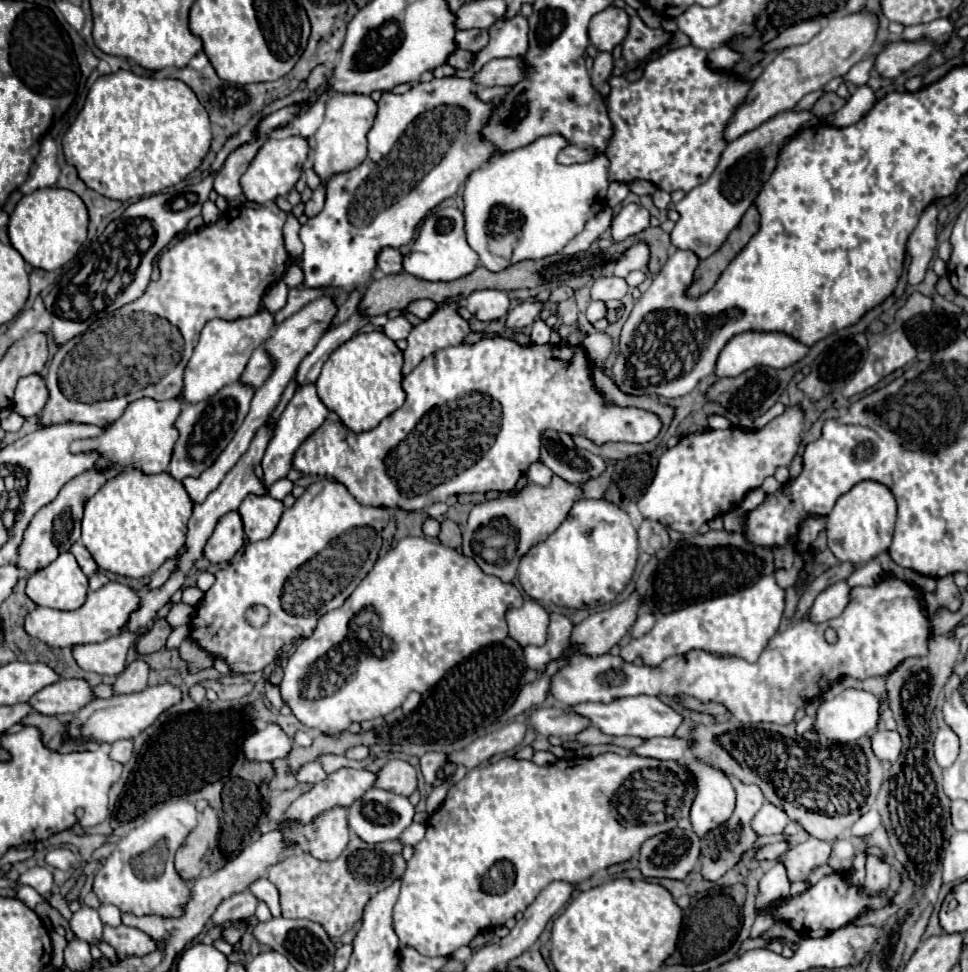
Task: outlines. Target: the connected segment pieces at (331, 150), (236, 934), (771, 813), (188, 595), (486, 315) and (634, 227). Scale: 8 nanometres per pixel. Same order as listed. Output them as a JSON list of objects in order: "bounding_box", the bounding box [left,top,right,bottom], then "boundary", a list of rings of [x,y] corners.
[{"bounding_box":[310,94,376,184],"boundary":[[[336,94],[328,106],[326,116],[318,132],[310,142],[310,158],[314,162],[316,174],[322,178],[322,184],[338,172],[348,172],[356,168],[366,158],[366,134],[376,118],[376,102],[364,94]]]},{"bounding_box":[222,926,244,944],"boundary":[[[222,926],[222,940],[230,942],[230,944],[238,944],[238,940],[240,940],[242,932],[244,932],[244,926],[240,926],[240,928],[232,928],[232,926]]]},{"bounding_box":[752,802,790,836],"boundary":[[[766,802],[760,812],[754,816],[752,820],[752,828],[760,834],[760,836],[782,836],[784,828],[790,824],[790,818],[786,814],[786,810]]]},{"bounding_box":[182,587,204,606],"boundary":[[[189,587],[182,592],[182,599],[183,603],[196,606],[198,602],[203,598],[204,593],[195,587]]]},{"bounding_box":[464,290,510,322],"boundary":[[[476,290],[464,300],[464,306],[474,318],[490,322],[508,314],[510,300],[502,290]]]},{"bounding_box":[612,204,650,242],"boundary":[[[626,204],[612,222],[612,238],[620,242],[628,236],[640,234],[650,226],[650,212],[640,204]]]}]

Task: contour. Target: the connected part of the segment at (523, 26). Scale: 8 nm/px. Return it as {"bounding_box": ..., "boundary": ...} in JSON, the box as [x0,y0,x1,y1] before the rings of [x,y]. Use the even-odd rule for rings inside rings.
{"bounding_box":[474,14,528,72],"boundary":[[[520,14],[514,18],[498,18],[488,28],[488,34],[490,42],[474,56],[474,72],[478,72],[492,58],[518,58],[528,50],[528,20]]]}

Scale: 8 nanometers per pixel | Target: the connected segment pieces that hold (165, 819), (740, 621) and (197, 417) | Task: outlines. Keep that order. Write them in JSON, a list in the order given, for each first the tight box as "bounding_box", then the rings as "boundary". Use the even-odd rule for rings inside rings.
[{"bounding_box":[92,800,198,916],"boundary":[[[186,800],[164,804],[152,818],[124,836],[116,850],[106,858],[104,868],[96,874],[92,888],[98,900],[102,904],[118,906],[120,912],[132,912],[136,916],[180,916],[188,898],[188,884],[174,870],[174,852],[196,822],[198,812],[194,804]]]},{"bounding_box":[620,576,786,666],"boundary":[[[762,576],[756,584],[736,594],[698,602],[658,618],[648,634],[632,638],[622,646],[620,656],[626,662],[634,662],[634,658],[640,656],[646,666],[660,666],[670,656],[686,656],[690,650],[704,650],[716,656],[736,656],[746,662],[756,662],[780,626],[784,596],[786,594],[776,584],[774,576]]]},{"bounding_box":[168,382,256,482],"boundary":[[[232,382],[224,386],[222,390],[218,390],[212,398],[198,404],[184,406],[184,410],[180,412],[176,420],[178,440],[176,440],[176,446],[172,448],[172,460],[168,468],[172,478],[180,482],[188,476],[198,478],[204,470],[208,470],[208,466],[212,466],[212,462],[216,462],[218,454],[230,444],[230,440],[234,438],[234,432],[244,422],[254,392],[256,392],[254,388],[244,386],[242,382]]]}]

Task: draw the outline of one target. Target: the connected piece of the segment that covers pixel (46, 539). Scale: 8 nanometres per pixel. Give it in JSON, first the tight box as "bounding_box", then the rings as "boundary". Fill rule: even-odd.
{"bounding_box":[16,468,120,574],"boundary":[[[112,468],[106,472],[98,472],[98,470],[88,470],[76,478],[72,478],[68,484],[62,486],[60,494],[48,504],[42,506],[32,522],[28,524],[28,530],[24,532],[24,540],[20,544],[18,550],[18,560],[16,566],[20,566],[22,570],[26,570],[28,574],[34,574],[36,570],[46,568],[48,564],[52,564],[62,552],[68,552],[70,546],[80,540],[80,520],[82,520],[82,508],[84,508],[84,500],[88,500],[90,496],[94,496],[98,492],[98,488],[112,476],[120,474],[120,470]]]}

